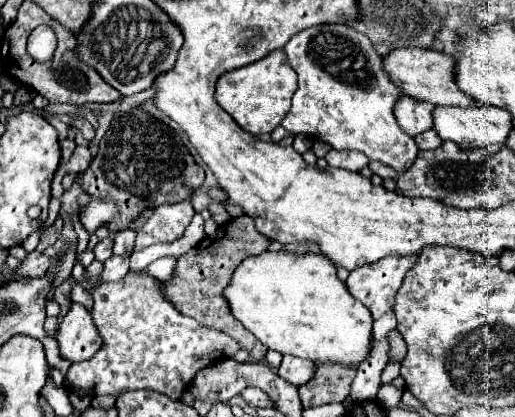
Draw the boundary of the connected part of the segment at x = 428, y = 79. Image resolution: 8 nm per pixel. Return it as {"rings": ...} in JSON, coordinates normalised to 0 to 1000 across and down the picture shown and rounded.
{"rings":[[[769,115],[746,134],[742,153],[757,192],[773,211],[781,211],[781,225],[788,230],[839,245],[843,254],[917,254],[920,249],[920,240],[909,225],[901,225],[878,187],[882,139],[874,129],[850,125],[839,115]]]}

